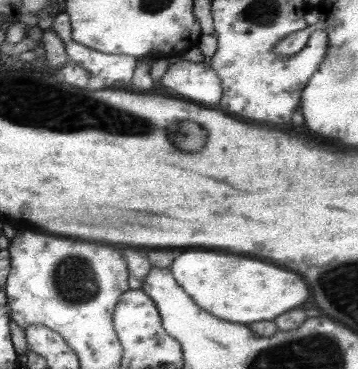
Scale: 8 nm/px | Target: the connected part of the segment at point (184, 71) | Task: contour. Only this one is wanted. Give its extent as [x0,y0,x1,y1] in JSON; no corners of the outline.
[160,61,224,105]

